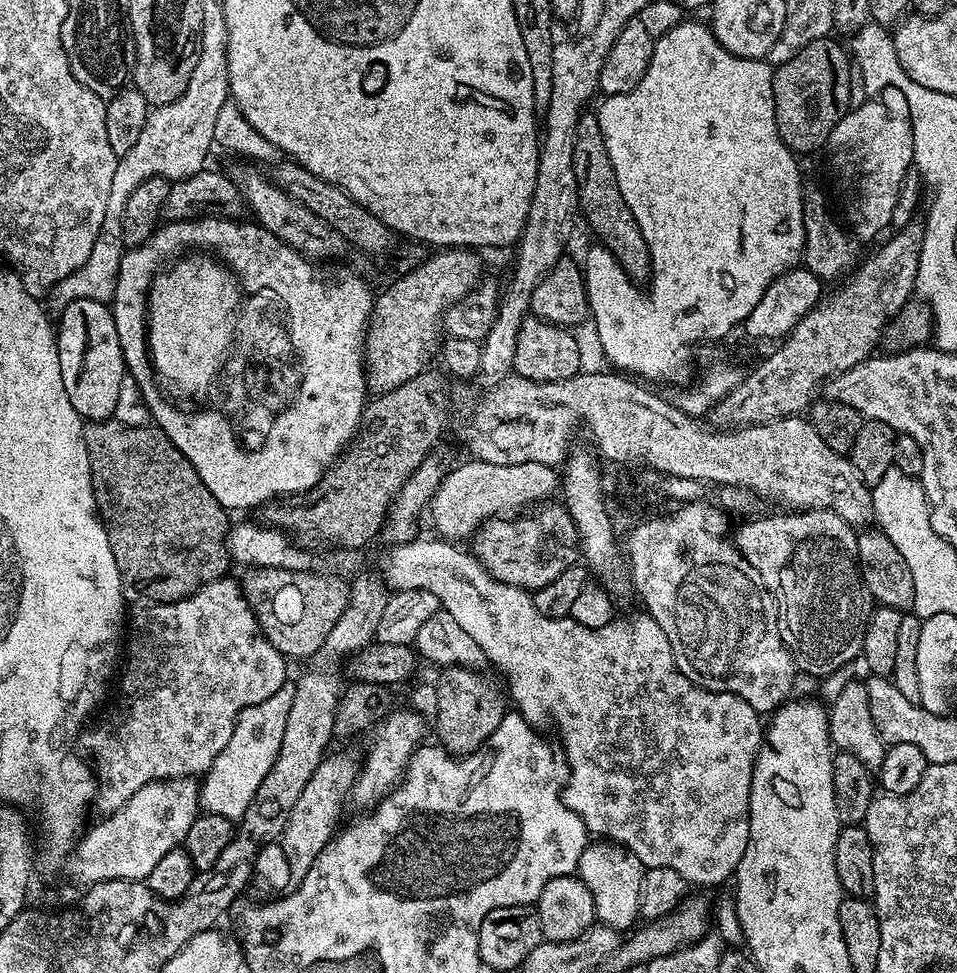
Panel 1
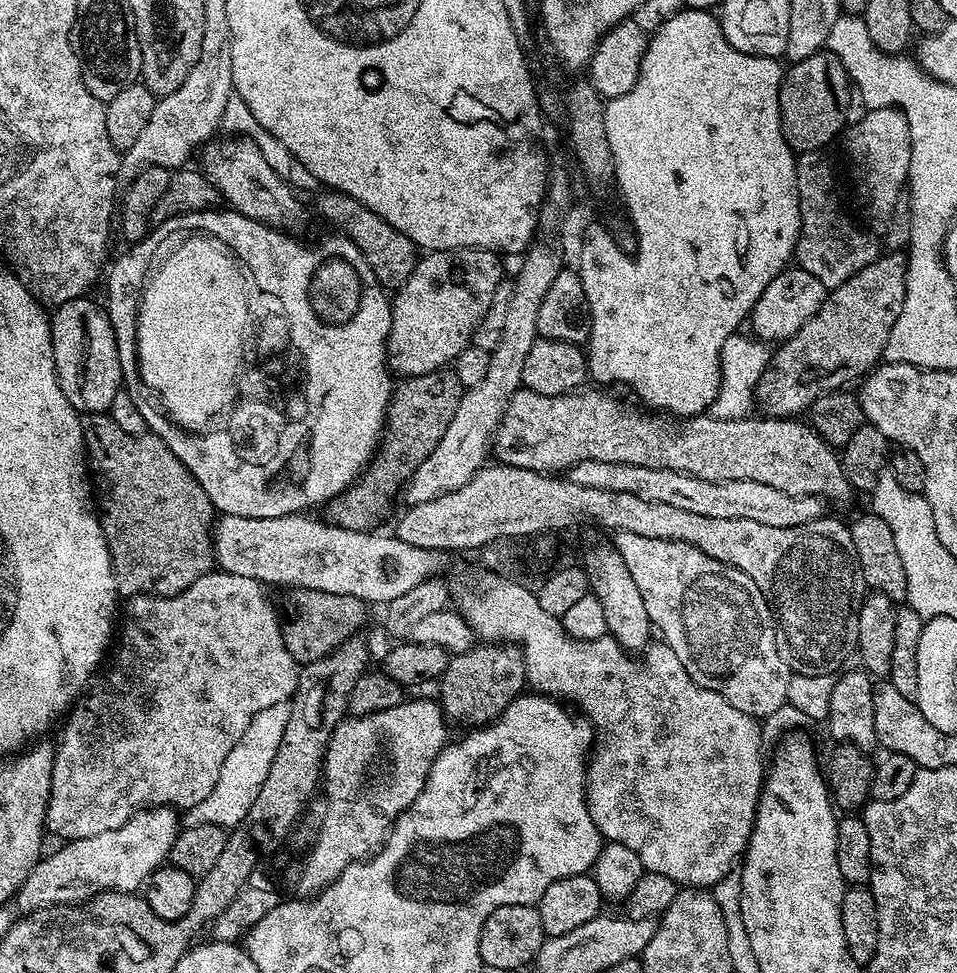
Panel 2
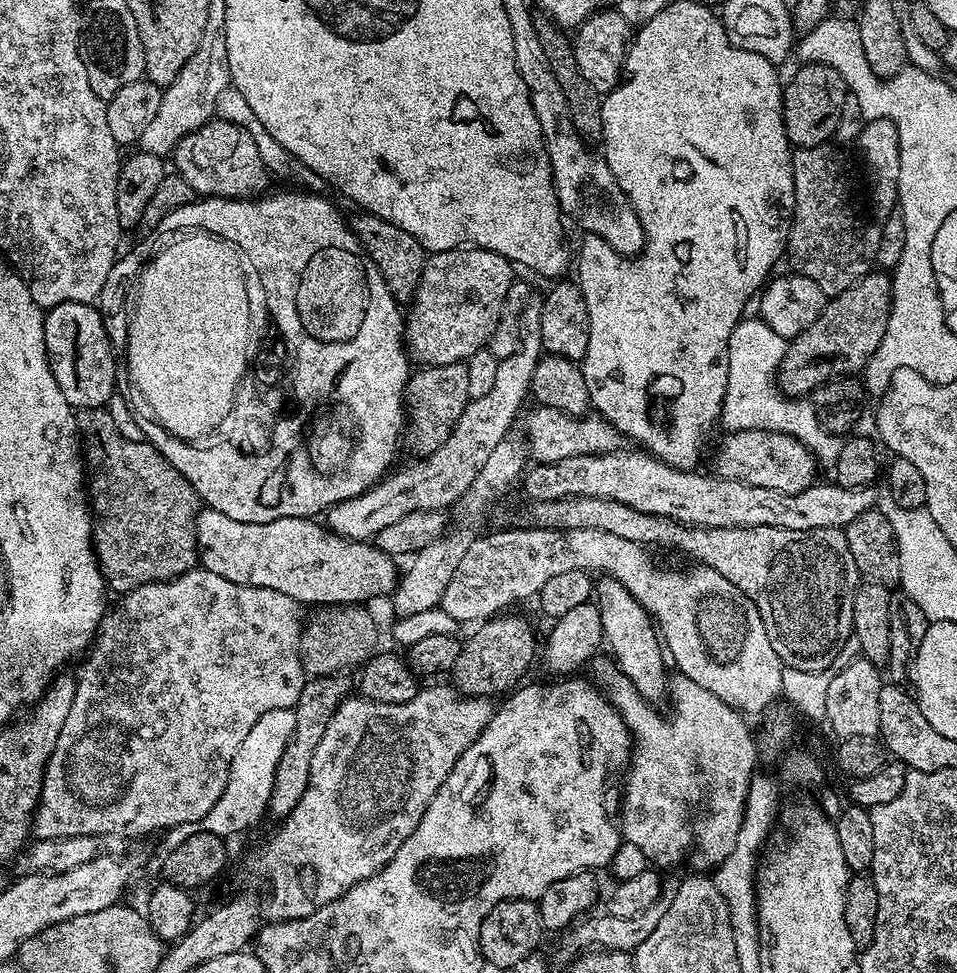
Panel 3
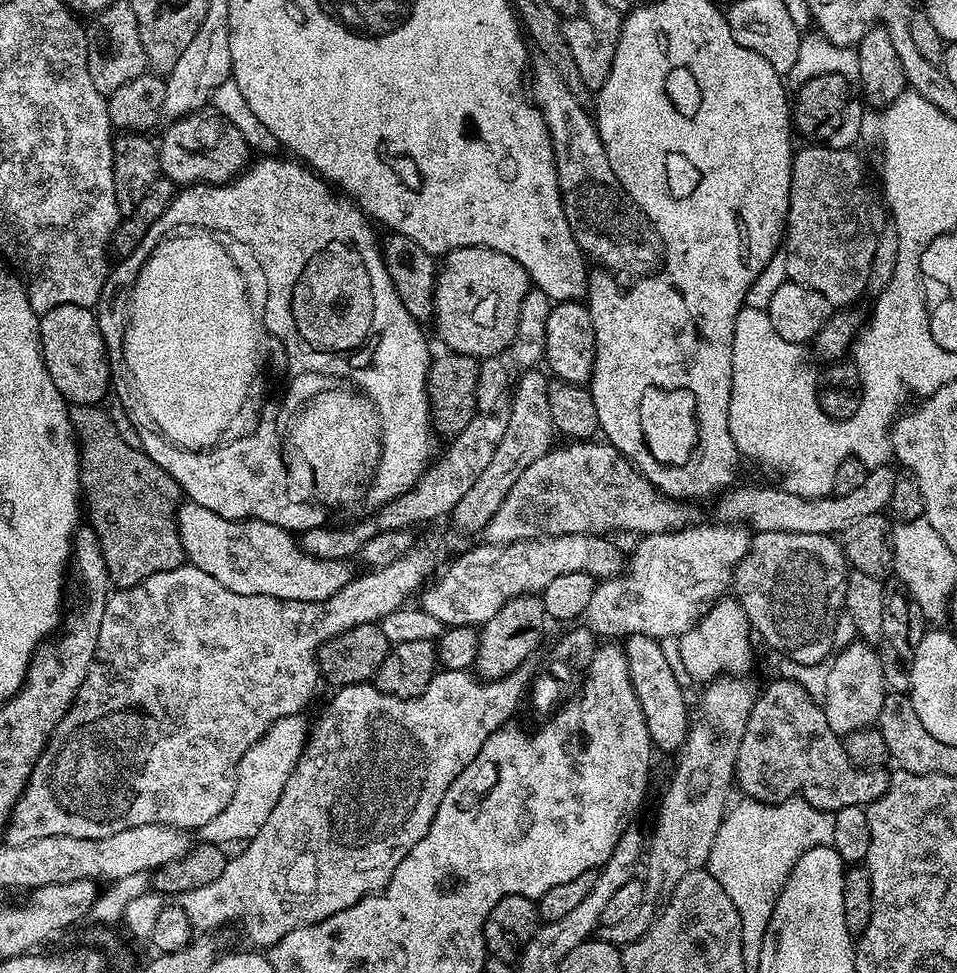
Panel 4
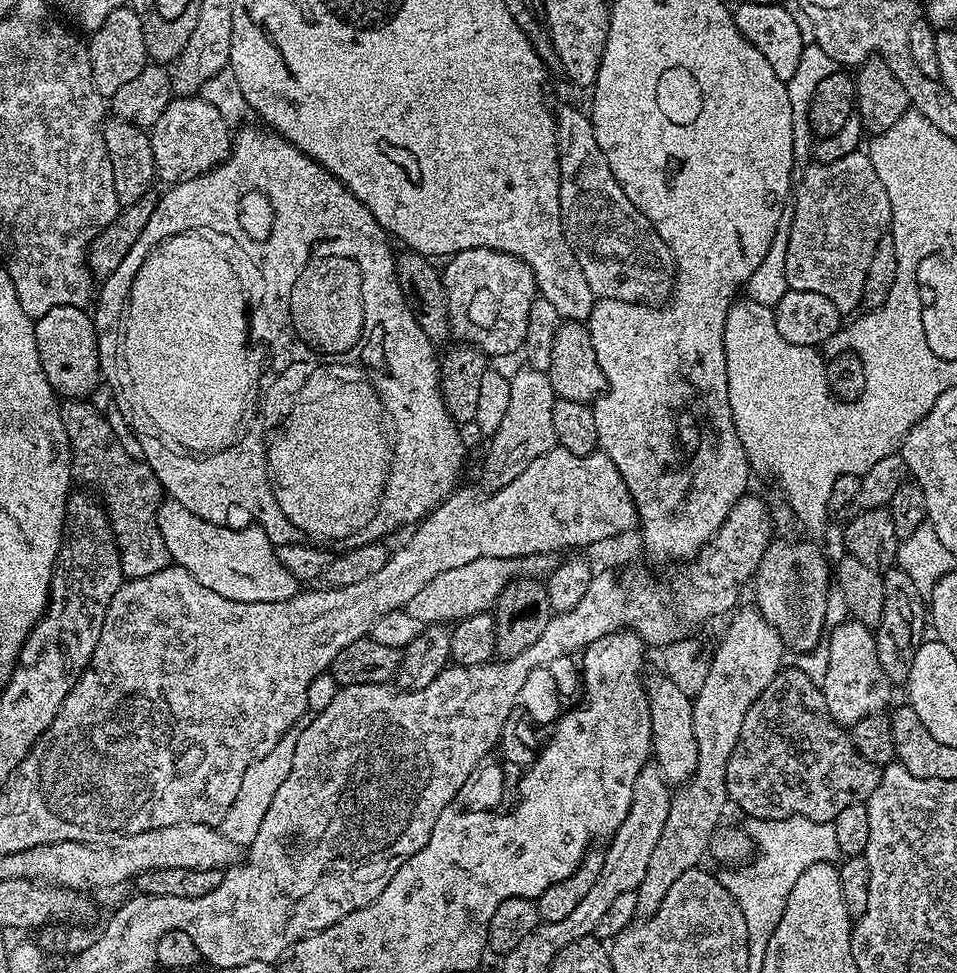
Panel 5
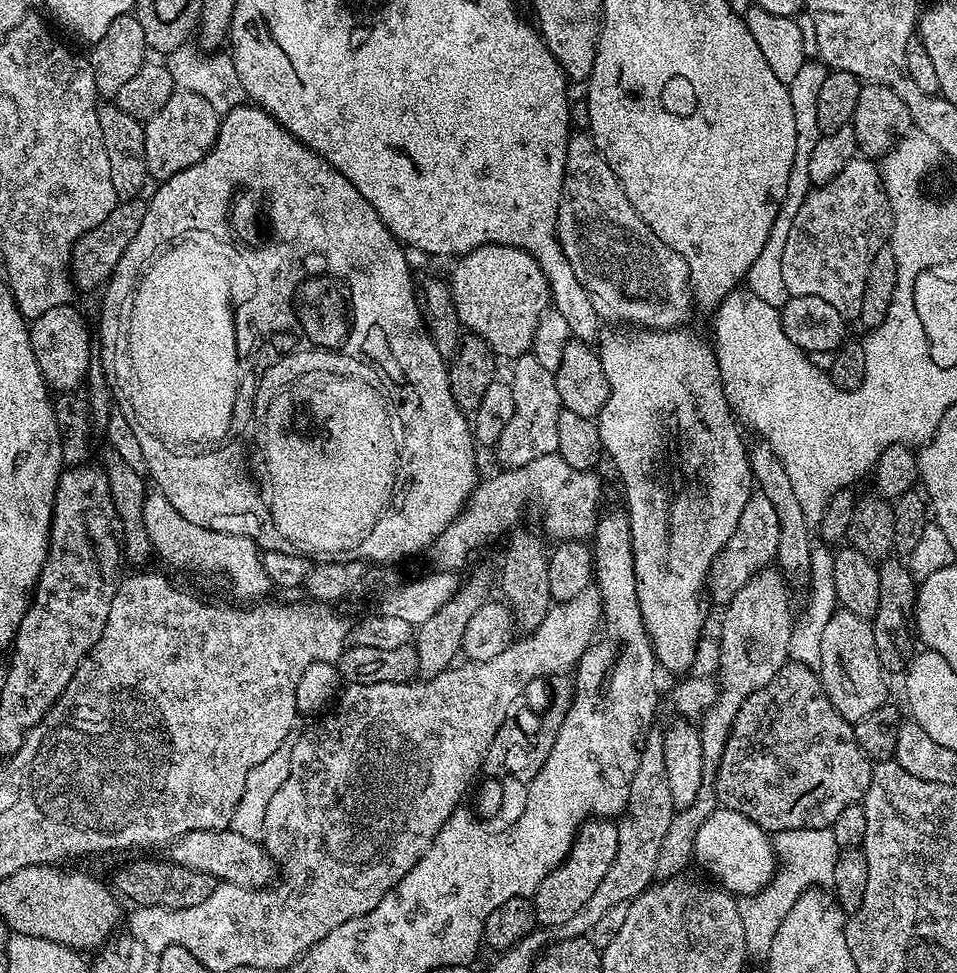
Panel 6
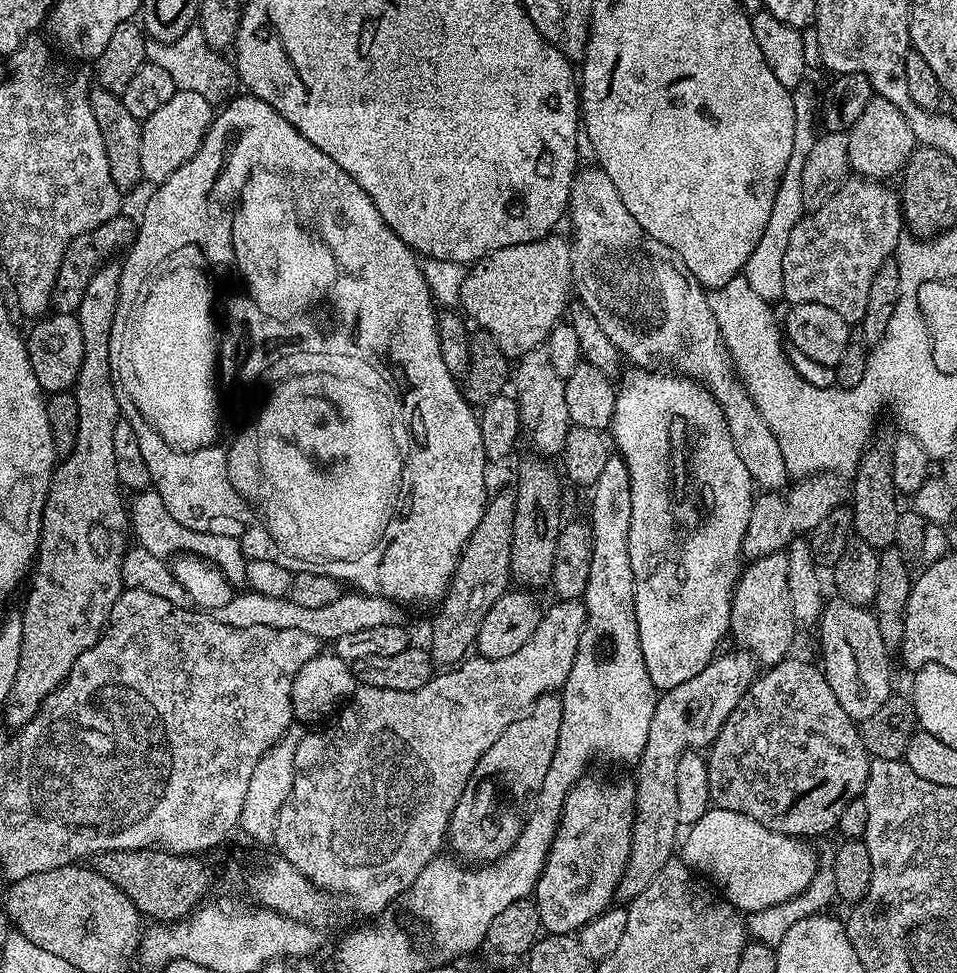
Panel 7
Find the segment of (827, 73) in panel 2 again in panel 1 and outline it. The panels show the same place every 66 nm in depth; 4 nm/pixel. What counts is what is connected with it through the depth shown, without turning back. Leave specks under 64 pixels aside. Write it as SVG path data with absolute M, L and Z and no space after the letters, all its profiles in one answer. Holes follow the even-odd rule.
M833 38L802 46L790 62L773 71L774 110L782 142L794 154L816 152L827 145L835 124L849 110L851 68L849 53Z

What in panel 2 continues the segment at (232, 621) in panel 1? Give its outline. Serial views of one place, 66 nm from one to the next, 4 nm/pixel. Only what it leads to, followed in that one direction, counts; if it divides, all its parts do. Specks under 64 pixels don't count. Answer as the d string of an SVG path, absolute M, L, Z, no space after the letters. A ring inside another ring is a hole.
M213 570L198 578L194 586L173 596L127 597L125 604L128 605L125 608L123 605L122 619L118 624L118 639L111 649L106 667L89 683L86 691L72 705L63 721L64 733L56 744L56 757L52 767L52 789L48 799L46 828L51 835L53 832L54 835L61 836L61 841L64 842L94 838L94 834L106 834L106 830L118 830L132 815L149 806L187 810L198 806L198 802L202 802L204 798L210 798L214 790L214 782L218 782L222 762L226 762L226 754L230 754L230 750L238 746L238 738L246 734L246 726L250 726L254 714L266 710L266 706L288 704L296 689L298 665L290 650L286 650L282 616L281 613L276 613L268 592L269 589L254 578L242 578L242 574Z

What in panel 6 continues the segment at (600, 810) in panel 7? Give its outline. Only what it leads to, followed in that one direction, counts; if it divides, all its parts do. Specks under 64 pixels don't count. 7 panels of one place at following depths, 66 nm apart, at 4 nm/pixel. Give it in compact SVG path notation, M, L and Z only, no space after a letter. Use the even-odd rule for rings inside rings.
M608 818L588 819L578 830L570 854L553 872L542 878L536 895L531 897L537 925L544 930L555 930L562 926L562 922L570 922L570 918L590 902L602 878L606 878L606 872L614 862L614 854L618 854L616 824Z

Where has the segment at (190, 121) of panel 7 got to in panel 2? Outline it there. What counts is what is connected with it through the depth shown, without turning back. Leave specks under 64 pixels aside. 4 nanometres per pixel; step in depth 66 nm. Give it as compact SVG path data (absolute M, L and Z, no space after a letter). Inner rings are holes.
M229 135L228 140L213 138L204 145L204 165L202 171L208 177L229 209L241 212L246 218L268 224L281 230L296 230L304 224L304 208L300 205L301 197L297 189L287 184L272 167L262 158L258 146L245 136Z

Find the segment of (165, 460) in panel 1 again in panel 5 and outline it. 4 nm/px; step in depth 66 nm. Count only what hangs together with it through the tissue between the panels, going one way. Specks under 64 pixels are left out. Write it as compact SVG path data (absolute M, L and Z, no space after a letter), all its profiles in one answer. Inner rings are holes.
M65 399L60 406L62 426L66 426L68 449L72 455L72 479L77 485L95 493L99 503L103 504L118 546L120 569L125 577L137 580L158 574L158 570L172 564L172 555L170 550L166 550L166 542L162 542L154 511L165 499L164 487L148 463L120 445L107 415L88 403L92 402Z

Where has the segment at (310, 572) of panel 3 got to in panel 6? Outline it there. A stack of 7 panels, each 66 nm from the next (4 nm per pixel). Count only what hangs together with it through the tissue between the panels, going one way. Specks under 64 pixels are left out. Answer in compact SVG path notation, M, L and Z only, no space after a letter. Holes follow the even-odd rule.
M152 490L144 497L140 523L145 534L148 535L148 541L152 544L152 552L160 555L168 564L173 564L176 568L193 568L196 572L224 572L226 579L232 583L232 592L236 596L264 596L268 588L273 587L273 582L263 570L261 564L261 553L256 552L257 541L251 535L239 536L238 534L219 533L218 530L210 530L202 526L196 526L192 522L186 522L170 502L159 490Z

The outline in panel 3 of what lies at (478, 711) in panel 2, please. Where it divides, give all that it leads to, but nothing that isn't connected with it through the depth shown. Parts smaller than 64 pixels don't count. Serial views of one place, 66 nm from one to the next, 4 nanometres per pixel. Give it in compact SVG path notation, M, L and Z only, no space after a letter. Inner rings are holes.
M497 614L483 621L477 627L480 629L468 641L463 641L458 662L454 662L450 673L451 683L460 695L500 698L513 691L527 677L524 675L528 672L528 663L538 656L536 632L530 621L508 615Z

